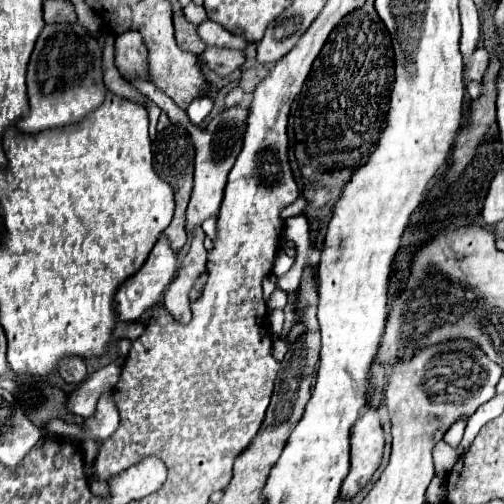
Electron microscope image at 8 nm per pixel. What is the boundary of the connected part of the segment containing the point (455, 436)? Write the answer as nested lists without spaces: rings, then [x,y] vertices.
[[[459,419],[459,421],[455,421],[449,429],[447,429],[447,443],[456,448],[459,445],[459,441],[463,439],[463,429],[465,429],[465,425],[467,425],[467,421],[465,419]]]

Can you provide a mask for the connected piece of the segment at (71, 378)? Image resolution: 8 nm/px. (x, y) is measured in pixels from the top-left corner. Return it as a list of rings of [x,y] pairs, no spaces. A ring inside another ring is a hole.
[[[69,357],[67,361],[63,361],[59,367],[59,373],[67,383],[83,383],[87,379],[85,361],[79,357]]]

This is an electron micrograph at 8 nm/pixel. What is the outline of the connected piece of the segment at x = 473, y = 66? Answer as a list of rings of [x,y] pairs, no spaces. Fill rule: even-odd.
[[[479,47],[475,49],[473,57],[471,57],[471,63],[469,63],[469,77],[477,83],[483,81],[483,75],[489,67],[489,61],[491,61],[491,53],[485,49],[485,47]]]

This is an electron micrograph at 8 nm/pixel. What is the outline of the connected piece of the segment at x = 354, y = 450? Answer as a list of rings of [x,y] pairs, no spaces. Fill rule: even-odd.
[[[371,407],[351,429],[351,471],[341,485],[341,497],[357,495],[357,491],[371,481],[373,473],[381,465],[383,447],[385,433],[381,417],[377,409]]]

